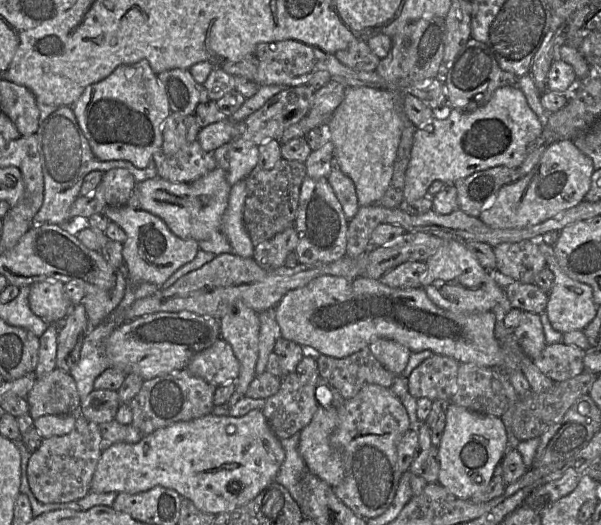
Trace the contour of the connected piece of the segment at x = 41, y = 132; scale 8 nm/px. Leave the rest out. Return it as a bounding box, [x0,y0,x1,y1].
[33,106,158,225]

